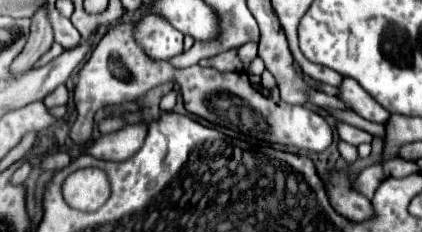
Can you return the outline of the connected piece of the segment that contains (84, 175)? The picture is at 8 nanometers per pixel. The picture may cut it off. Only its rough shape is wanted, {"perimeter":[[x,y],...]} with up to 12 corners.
{"perimeter":[[82,168],[64,180],[70,208],[94,212],[110,198],[108,176]]}

